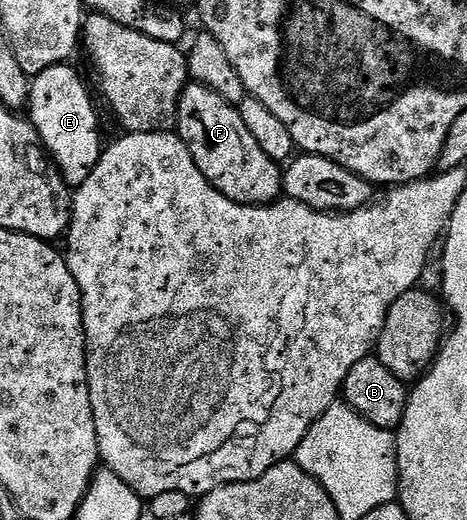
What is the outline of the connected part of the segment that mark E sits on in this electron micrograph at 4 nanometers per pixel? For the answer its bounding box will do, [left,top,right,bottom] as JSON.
[26,62,100,190]

